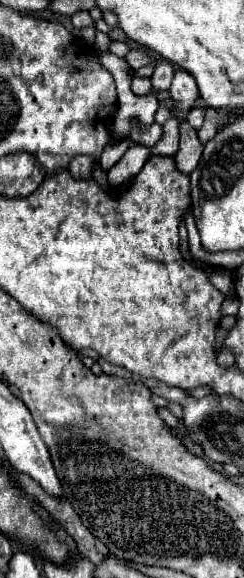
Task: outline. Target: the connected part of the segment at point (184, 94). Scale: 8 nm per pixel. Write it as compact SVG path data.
M177 68L169 94L171 94L173 102L175 102L173 112L185 116L191 110L191 106L195 104L195 100L199 98L199 88L195 84L195 78L187 70Z

